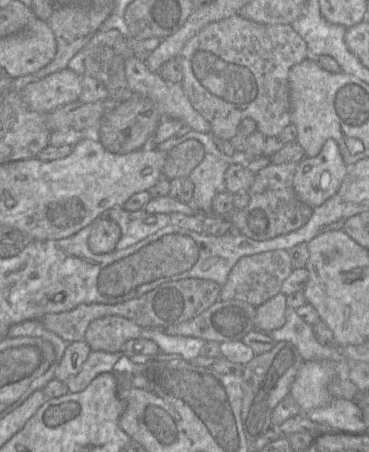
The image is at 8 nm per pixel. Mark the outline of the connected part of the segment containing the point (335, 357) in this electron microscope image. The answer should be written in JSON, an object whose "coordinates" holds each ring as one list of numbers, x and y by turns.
{"coordinates":[[287,306,285,318,282,327,265,332,275,342,292,343,304,361,330,361,338,366,343,363,340,347,320,344,314,336,312,325,306,323,295,309]]}

